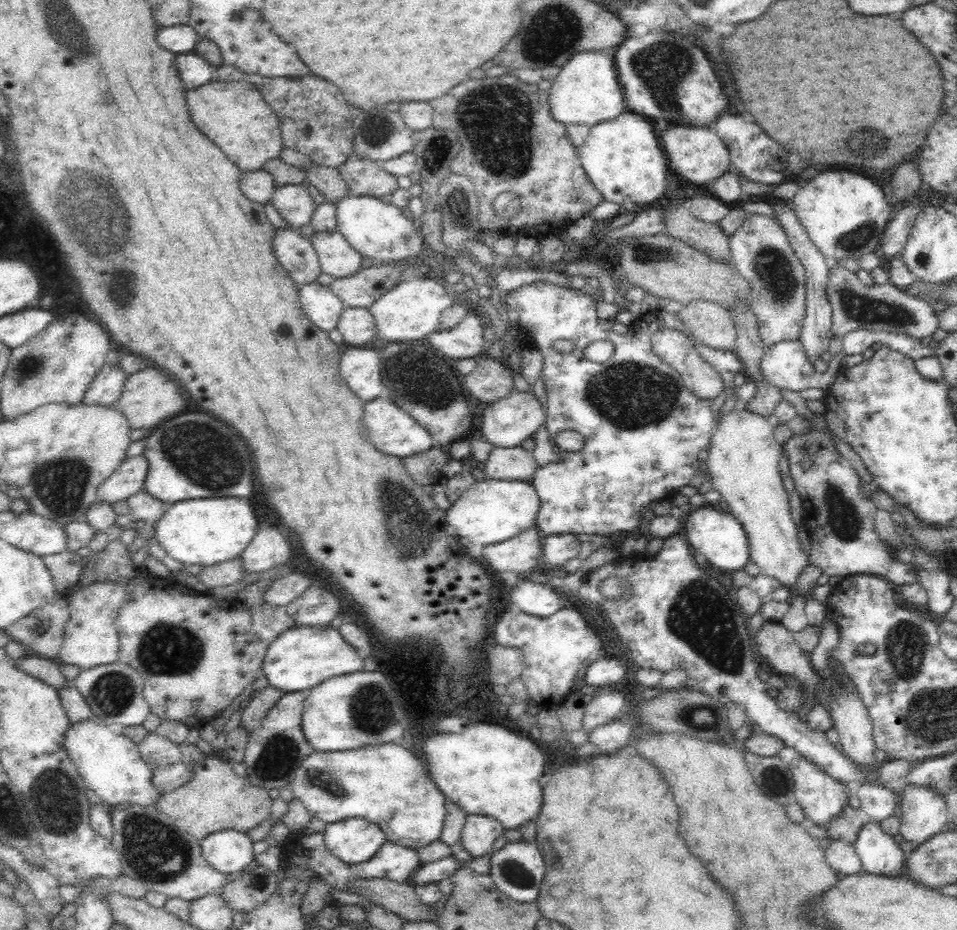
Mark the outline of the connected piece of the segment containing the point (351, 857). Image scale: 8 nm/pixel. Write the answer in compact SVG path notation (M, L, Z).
M361 818L328 823L323 833L330 854L346 864L370 860L387 841L384 831L378 825Z

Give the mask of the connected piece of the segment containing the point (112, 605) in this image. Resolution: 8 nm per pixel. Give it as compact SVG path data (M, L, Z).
M96 580L88 586L77 584L63 593L69 611L69 620L64 626L63 643L57 656L63 664L74 664L81 669L87 669L100 664L112 664L118 660L119 636L115 621L127 596L127 583L113 580Z

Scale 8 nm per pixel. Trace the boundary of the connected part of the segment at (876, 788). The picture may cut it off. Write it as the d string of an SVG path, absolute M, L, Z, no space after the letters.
M871 782L863 783L857 790L860 808L870 817L871 821L881 822L893 816L898 806L896 789L882 787Z

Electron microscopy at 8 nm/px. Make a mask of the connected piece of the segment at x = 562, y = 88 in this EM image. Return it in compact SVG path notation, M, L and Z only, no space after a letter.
M578 52L566 61L549 89L552 119L566 127L580 124L592 128L627 113L624 91L618 82L614 60L612 54L604 52Z

